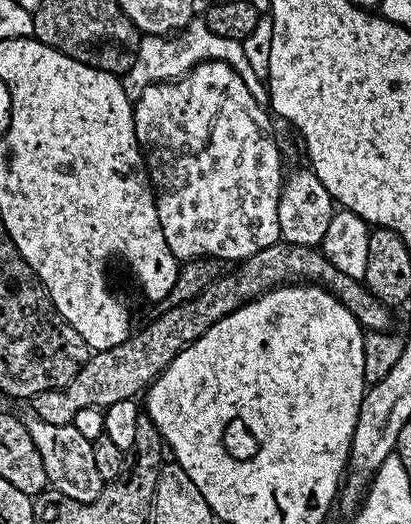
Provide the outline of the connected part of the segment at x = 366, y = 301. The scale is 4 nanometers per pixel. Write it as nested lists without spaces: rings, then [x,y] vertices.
[[[279,241],[267,249],[259,249],[251,257],[240,260],[238,269],[230,269],[223,278],[215,281],[215,285],[207,285],[199,297],[186,303],[174,303],[166,306],[166,311],[158,319],[153,319],[142,331],[134,330],[128,339],[106,351],[93,351],[90,359],[80,364],[77,376],[66,387],[59,387],[56,391],[44,391],[33,396],[32,414],[47,425],[70,425],[75,413],[88,407],[113,409],[124,399],[133,399],[142,394],[154,379],[158,379],[175,361],[175,357],[183,349],[187,349],[211,325],[215,325],[223,317],[238,309],[252,299],[259,298],[266,291],[286,285],[312,285],[323,287],[331,292],[335,298],[355,317],[355,321],[366,332],[388,331],[394,325],[394,312],[379,297],[368,291],[362,280],[347,277],[347,273],[339,273],[331,261],[320,249],[307,245],[291,245]]]

